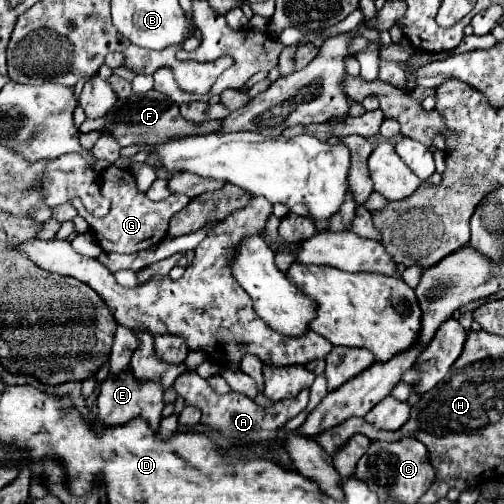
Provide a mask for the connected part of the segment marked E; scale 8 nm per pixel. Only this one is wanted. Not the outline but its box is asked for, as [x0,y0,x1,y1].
[98,369,164,429]

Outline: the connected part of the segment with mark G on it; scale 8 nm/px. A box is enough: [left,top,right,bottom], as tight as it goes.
[72,165,190,253]

